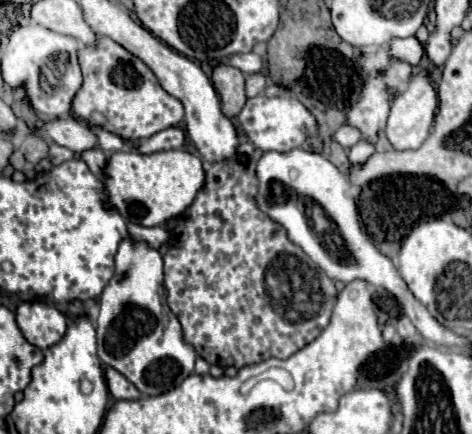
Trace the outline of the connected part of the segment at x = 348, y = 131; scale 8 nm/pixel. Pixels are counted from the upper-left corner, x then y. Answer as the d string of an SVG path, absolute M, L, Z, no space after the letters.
M344 124L344 126L334 134L334 140L340 142L344 148L350 148L350 146L354 146L356 142L360 142L362 136L360 136L360 130L358 130L358 128L352 128L350 124Z

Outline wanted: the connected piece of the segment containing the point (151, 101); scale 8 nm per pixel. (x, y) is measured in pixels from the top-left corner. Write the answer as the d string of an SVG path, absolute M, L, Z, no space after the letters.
M100 36L96 46L84 46L78 56L84 84L74 98L74 112L90 124L124 140L138 140L178 126L184 118L184 106L160 86L154 72L114 40Z

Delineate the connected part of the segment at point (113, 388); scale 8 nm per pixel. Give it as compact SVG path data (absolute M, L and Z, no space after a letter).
M106 368L104 374L106 374L108 390L116 400L136 400L136 398L140 398L140 392L136 390L136 386L132 382L124 380L124 376L120 376L120 372L116 372L114 368Z

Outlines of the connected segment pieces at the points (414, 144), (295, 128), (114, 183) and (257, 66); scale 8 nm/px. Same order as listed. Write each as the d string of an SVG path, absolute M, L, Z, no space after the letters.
M426 74L414 76L408 82L408 86L404 88L404 92L398 94L390 106L390 116L386 122L386 138L392 144L392 148L394 150L416 150L416 148L420 148L420 144L430 134L436 106L438 106L438 98L436 98L436 92L434 92L428 76Z
M282 94L276 98L254 96L248 98L244 108L238 114L240 126L244 128L250 142L260 150L274 150L274 152L290 152L306 142L306 138L316 136L316 120L314 116L292 96Z
M164 150L154 154L116 152L108 158L104 182L108 190L108 208L116 208L126 222L140 226L160 226L182 214L198 190L204 186L204 168L200 158L186 150Z
M254 52L234 54L230 58L230 64L234 68L238 68L244 76L250 76L250 74L256 74L256 72L262 72L264 70L264 60L258 54L254 54Z

